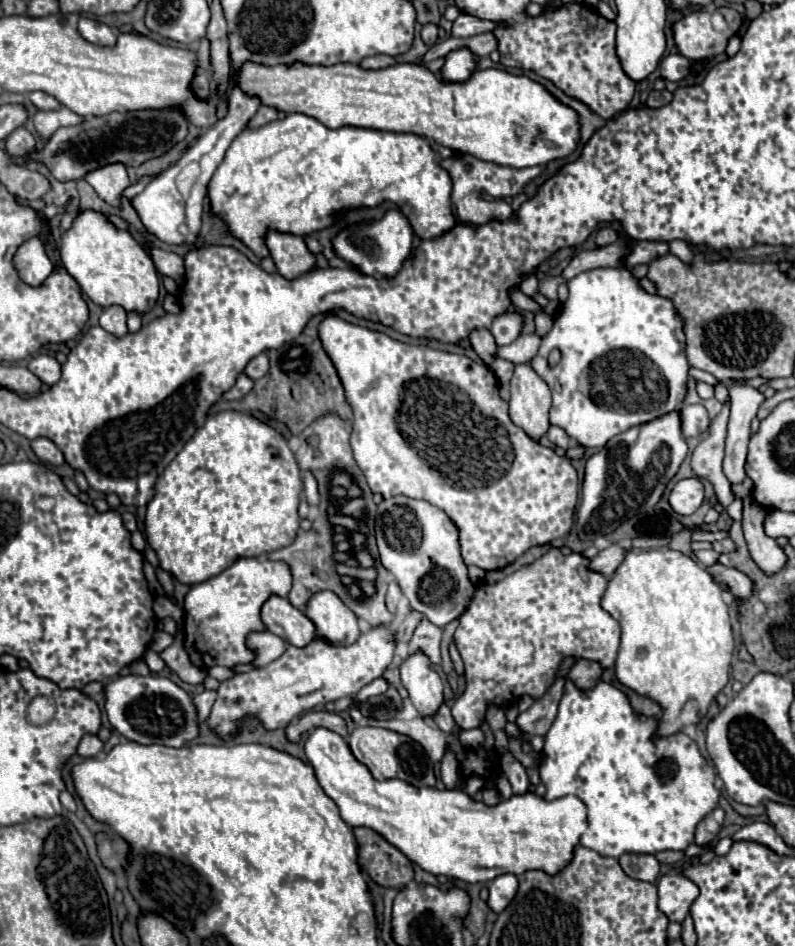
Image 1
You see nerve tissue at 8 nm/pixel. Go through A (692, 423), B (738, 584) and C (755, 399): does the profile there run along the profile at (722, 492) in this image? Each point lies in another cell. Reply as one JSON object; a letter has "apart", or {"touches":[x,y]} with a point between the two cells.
{"A":{"touches":[706,429]},"B":"apart","C":{"touches":[725,445]}}

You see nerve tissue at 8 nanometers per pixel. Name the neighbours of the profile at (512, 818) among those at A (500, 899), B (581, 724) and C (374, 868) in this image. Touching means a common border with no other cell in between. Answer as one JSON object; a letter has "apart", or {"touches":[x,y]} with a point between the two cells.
{"A":{"touches":[500,875]},"B":{"touches":[582,803]},"C":{"touches":[386,841]}}

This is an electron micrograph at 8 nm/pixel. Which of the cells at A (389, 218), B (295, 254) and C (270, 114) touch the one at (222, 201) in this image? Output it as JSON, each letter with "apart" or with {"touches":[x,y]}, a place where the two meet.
{"A":{"touches":[407,219]},"B":{"touches":[278,231]},"C":{"touches":[262,125]}}

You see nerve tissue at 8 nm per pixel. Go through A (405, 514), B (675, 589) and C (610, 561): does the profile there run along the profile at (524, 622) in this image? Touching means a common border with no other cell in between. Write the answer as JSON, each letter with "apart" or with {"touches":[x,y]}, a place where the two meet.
{"A":{"touches":[469,603]},"B":{"touches":[614,619]},"C":{"touches":[596,571]}}

